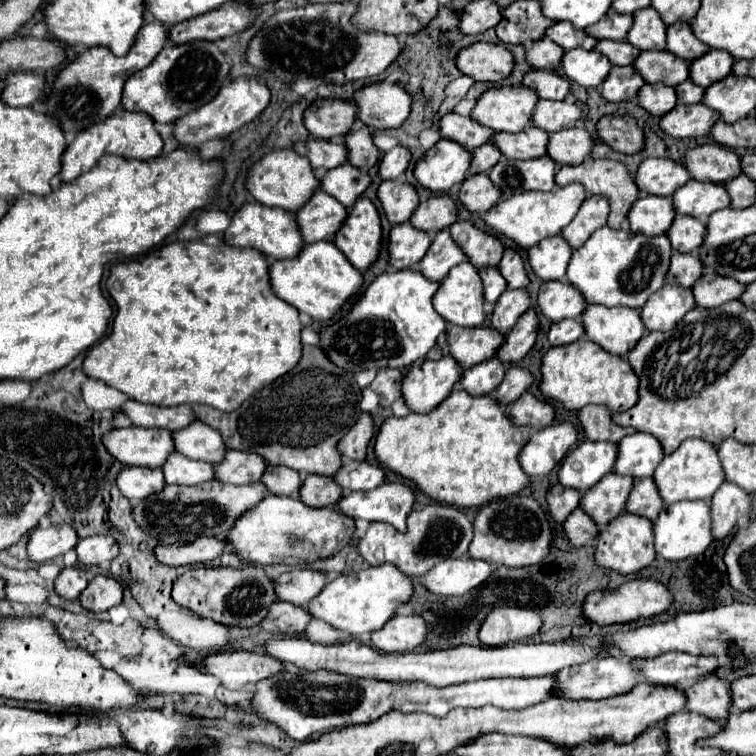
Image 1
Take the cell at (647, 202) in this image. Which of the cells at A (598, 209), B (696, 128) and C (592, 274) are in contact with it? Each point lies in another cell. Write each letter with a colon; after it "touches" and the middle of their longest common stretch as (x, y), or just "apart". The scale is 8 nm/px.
A: apart
B: apart
C: touches (647, 235)

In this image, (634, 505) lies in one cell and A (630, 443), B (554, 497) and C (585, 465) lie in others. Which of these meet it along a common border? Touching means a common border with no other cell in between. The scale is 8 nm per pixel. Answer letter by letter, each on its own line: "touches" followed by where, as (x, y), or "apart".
A: touches (644, 476)
B: apart
C: apart

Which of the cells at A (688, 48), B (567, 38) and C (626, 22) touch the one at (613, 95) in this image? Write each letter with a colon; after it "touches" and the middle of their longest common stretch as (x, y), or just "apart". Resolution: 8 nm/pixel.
A: apart
B: apart
C: apart

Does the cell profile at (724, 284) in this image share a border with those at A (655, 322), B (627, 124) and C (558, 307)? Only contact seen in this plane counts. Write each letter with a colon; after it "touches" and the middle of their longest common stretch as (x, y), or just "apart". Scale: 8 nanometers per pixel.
A: touches (693, 296)
B: apart
C: apart

